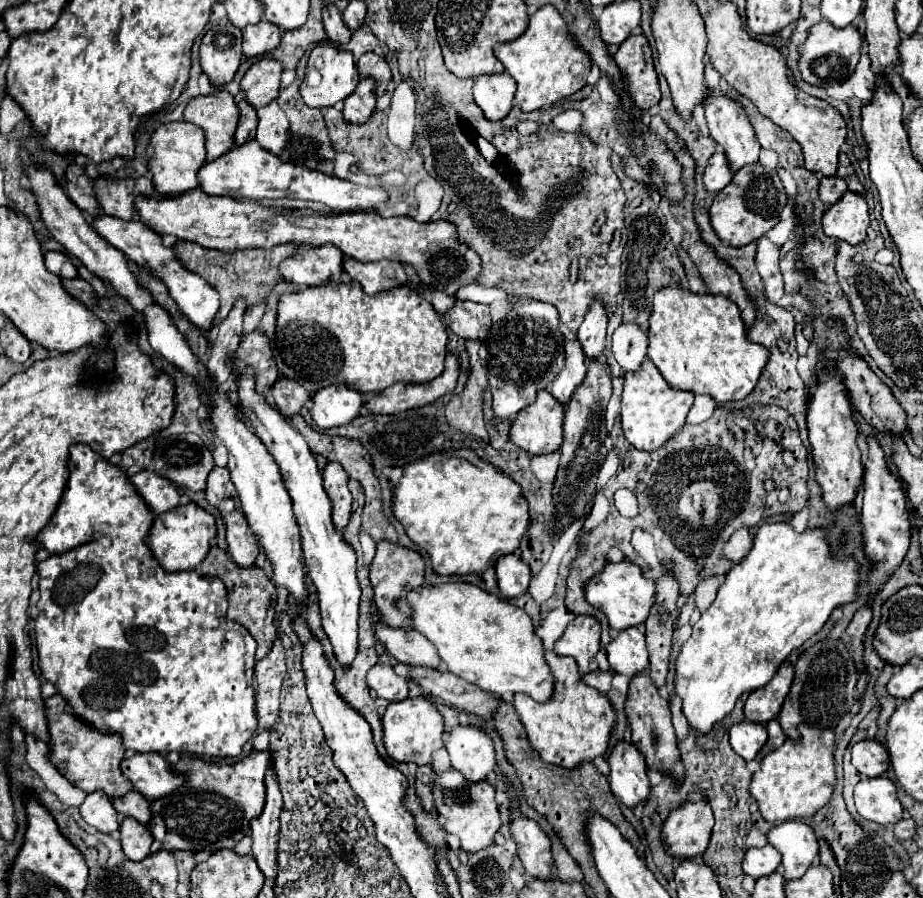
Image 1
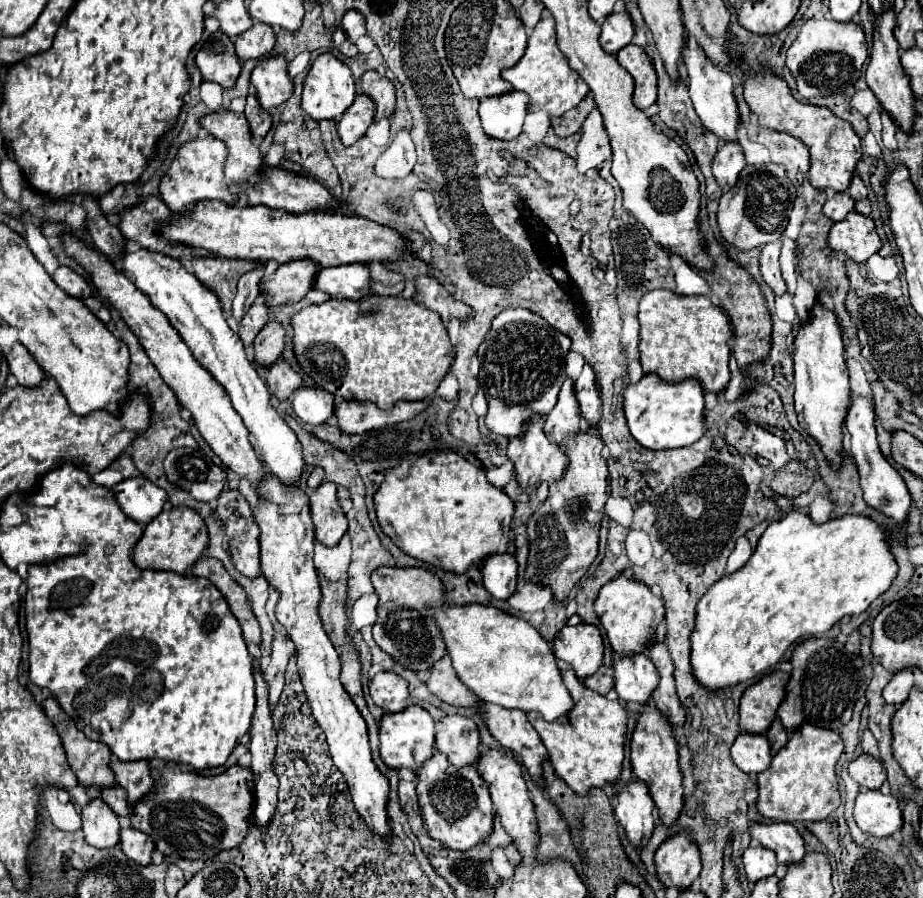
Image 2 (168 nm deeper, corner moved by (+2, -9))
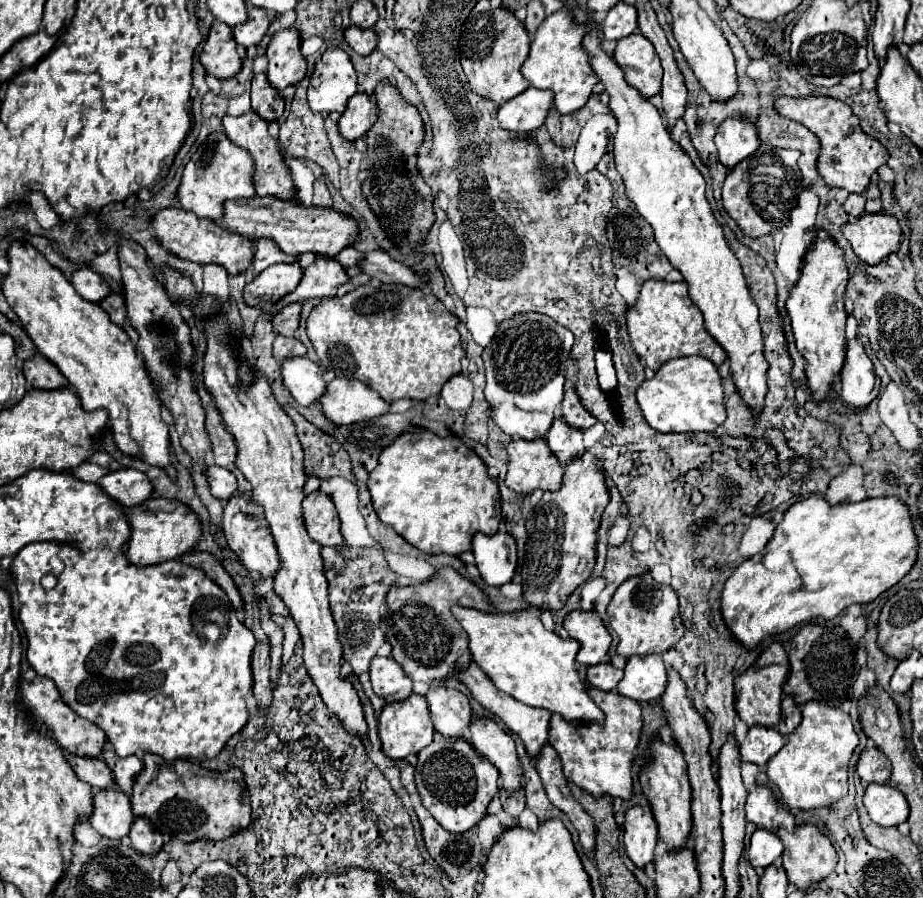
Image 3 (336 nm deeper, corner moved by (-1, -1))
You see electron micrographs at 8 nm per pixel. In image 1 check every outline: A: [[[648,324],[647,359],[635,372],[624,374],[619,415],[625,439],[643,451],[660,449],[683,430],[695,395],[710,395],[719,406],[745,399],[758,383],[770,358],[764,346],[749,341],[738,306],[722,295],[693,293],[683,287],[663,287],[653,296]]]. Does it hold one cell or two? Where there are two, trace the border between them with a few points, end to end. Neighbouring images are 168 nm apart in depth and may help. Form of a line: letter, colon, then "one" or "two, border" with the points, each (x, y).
A: two, border (647, 357), (672, 386), (689, 390), (695, 394)

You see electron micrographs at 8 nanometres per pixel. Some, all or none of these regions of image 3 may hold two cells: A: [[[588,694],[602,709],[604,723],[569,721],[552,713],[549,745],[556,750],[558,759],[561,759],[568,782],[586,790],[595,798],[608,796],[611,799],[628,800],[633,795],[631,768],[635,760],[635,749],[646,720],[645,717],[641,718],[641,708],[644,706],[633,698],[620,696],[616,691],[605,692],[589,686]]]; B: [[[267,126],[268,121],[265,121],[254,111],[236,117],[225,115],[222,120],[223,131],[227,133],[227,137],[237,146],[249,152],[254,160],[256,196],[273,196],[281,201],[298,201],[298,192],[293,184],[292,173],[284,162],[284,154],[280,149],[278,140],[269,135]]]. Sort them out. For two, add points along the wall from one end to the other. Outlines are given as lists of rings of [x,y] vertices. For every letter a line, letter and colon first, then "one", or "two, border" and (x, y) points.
A: one
B: one

